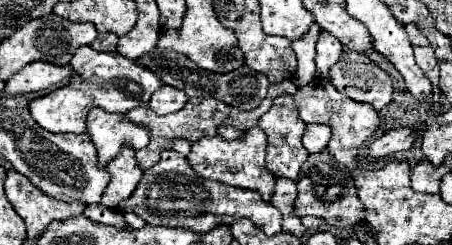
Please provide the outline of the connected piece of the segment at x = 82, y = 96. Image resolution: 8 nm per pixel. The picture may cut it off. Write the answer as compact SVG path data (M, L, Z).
M82 46L74 52L74 60L70 62L76 68L76 76L70 80L66 88L54 90L46 96L34 98L28 104L32 118L50 132L74 132L82 134L86 126L86 114L90 108L118 108L118 112L130 112L140 104L148 104L150 96L164 84L154 72L136 60L124 58L114 52L96 52L90 46Z

